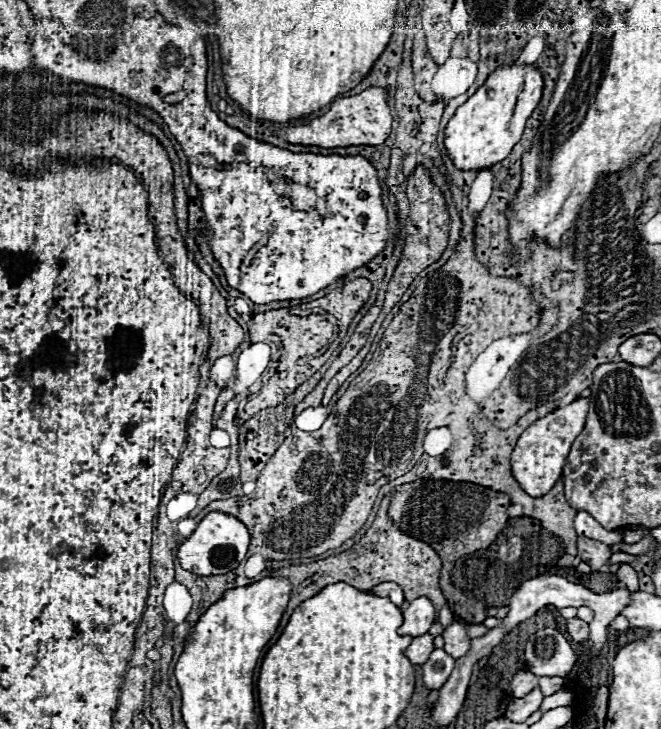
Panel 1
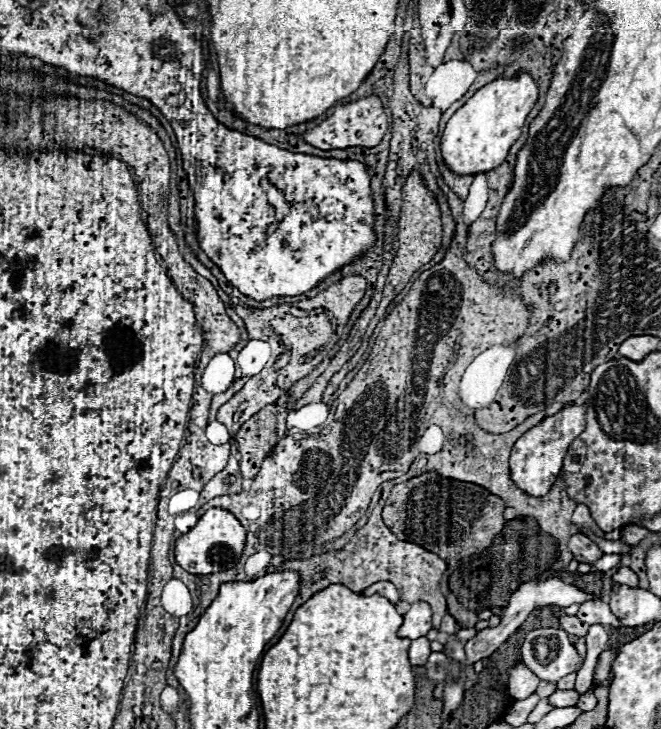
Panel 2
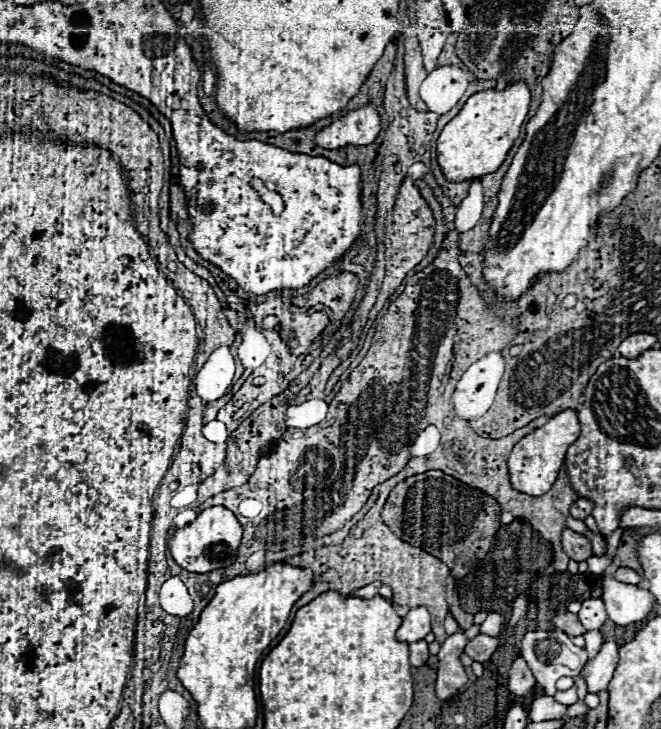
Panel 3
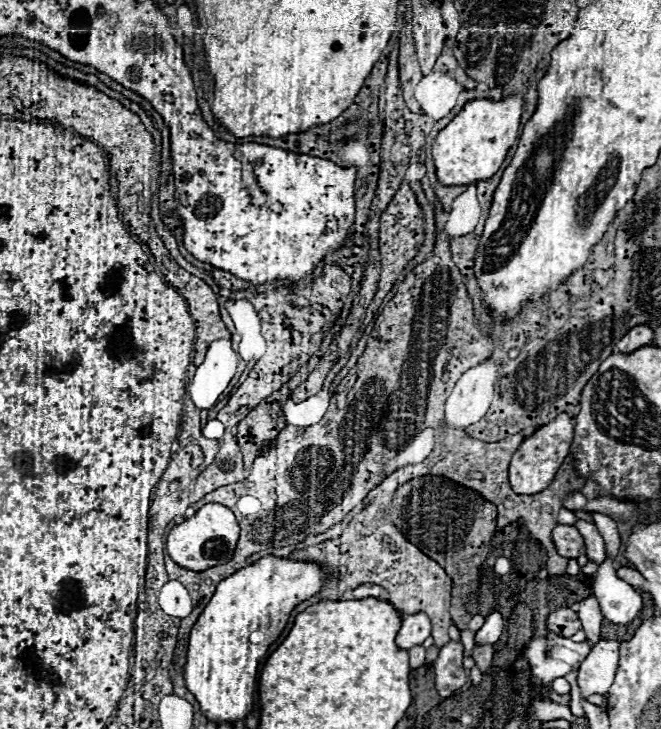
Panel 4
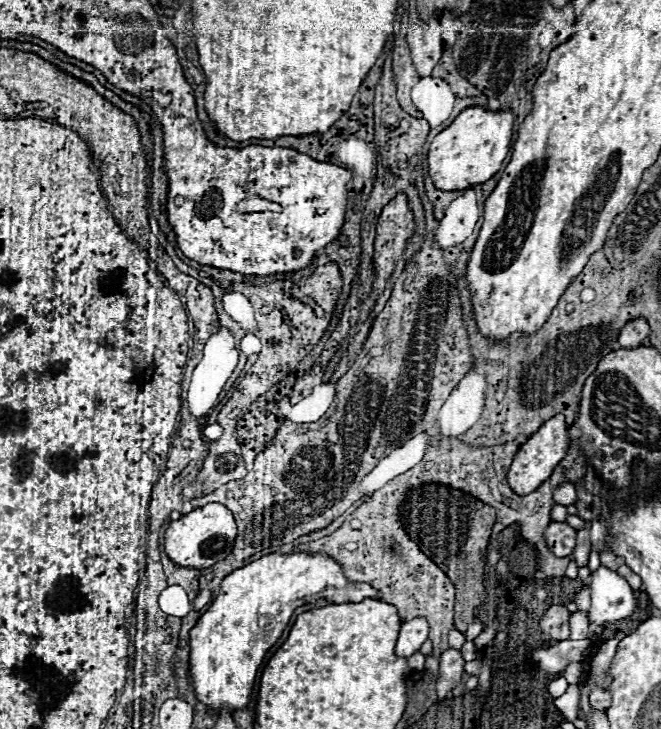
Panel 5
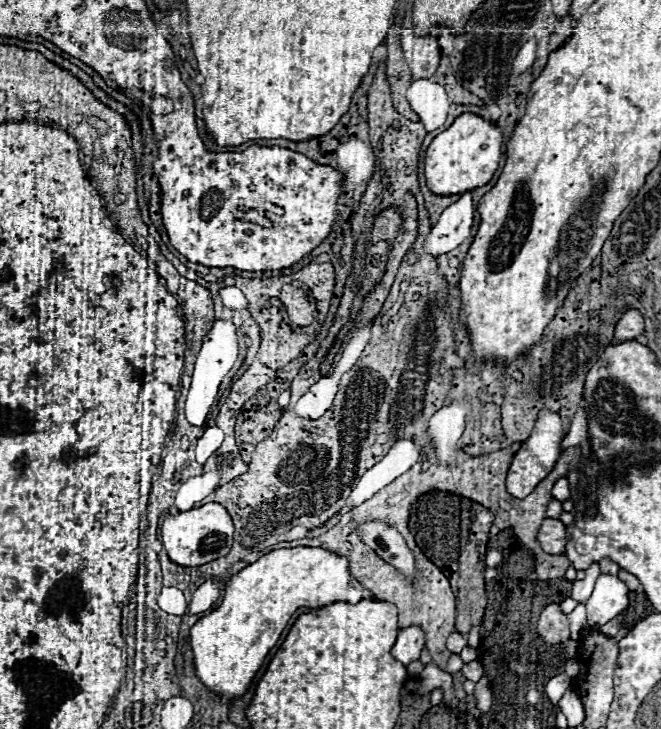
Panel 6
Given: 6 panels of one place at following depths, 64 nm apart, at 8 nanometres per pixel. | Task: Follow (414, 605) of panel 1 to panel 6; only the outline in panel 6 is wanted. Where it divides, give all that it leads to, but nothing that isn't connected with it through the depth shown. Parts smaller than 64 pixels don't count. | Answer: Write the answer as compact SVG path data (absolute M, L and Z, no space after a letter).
M414 624L414 626L402 628L398 632L398 640L396 640L394 648L392 648L392 656L396 660L400 660L404 666L408 666L410 662L420 658L424 642L426 642L426 636L424 636L424 628L422 626Z

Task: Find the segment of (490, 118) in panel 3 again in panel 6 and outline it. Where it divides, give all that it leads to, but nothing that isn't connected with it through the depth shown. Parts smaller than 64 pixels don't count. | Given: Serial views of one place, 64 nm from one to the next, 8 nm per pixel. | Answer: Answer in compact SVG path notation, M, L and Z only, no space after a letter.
M460 114L450 128L440 132L426 150L424 158L424 174L428 180L428 188L434 194L462 194L464 190L474 190L490 182L494 172L498 170L502 158L504 130L498 124L478 116L478 114Z

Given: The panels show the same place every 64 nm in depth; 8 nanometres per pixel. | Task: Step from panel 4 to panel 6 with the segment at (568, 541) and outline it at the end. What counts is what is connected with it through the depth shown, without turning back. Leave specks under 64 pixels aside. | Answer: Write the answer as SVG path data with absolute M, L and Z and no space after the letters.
M546 518L538 530L538 542L548 554L564 554L568 544L566 526L560 520Z

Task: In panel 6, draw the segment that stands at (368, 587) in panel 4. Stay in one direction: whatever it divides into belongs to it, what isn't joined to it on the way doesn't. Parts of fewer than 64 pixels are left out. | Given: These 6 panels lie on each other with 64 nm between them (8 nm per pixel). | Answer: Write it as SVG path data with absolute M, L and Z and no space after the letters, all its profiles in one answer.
M324 548L272 550L234 574L224 586L222 602L192 626L190 642L196 676L222 700L242 698L298 608L332 602L358 604L364 596L368 596L368 590L350 576L346 558Z

